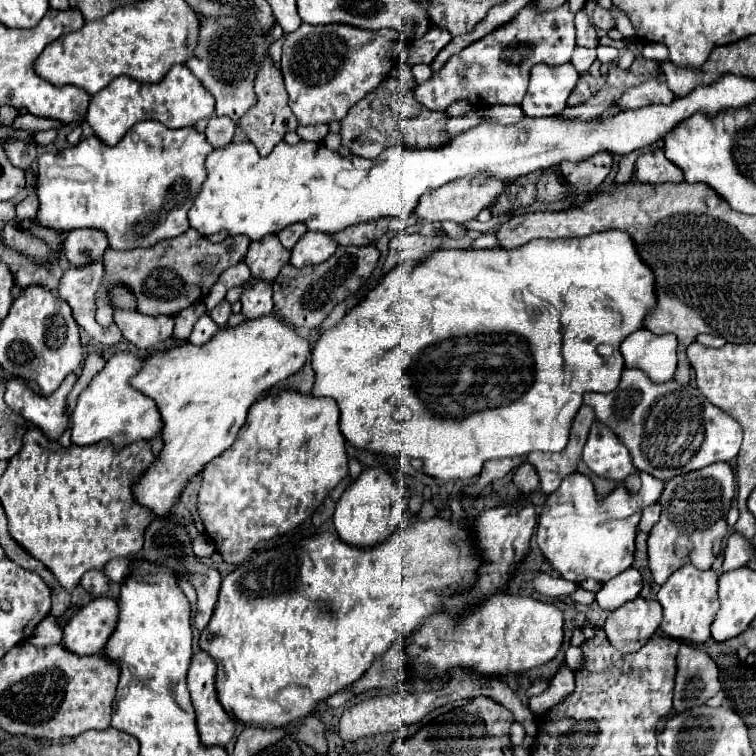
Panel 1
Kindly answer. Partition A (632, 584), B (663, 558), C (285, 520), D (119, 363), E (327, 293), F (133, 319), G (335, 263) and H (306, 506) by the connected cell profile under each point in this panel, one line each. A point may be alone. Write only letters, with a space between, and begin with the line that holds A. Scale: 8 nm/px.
A
B
C H
D
E G
F

